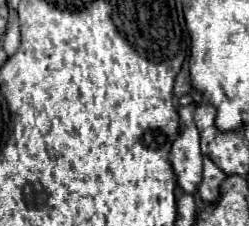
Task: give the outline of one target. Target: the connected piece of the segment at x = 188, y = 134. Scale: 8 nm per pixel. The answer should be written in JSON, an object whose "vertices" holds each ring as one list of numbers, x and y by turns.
{"vertices":[[194,105,180,107,180,139,172,143,168,159,176,173,178,185,186,193,194,195,202,181,200,133,194,125]]}

